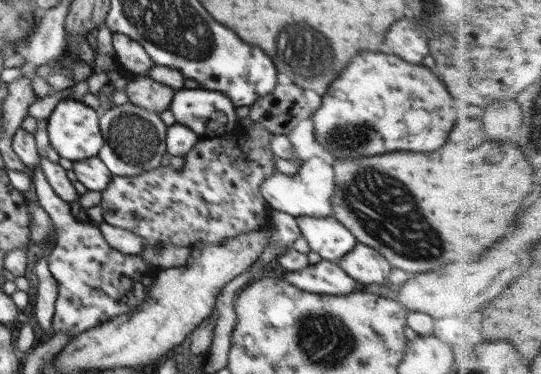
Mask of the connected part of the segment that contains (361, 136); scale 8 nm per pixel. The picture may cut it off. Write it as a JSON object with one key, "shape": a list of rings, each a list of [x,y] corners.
{"shape":[[[361,51],[322,95],[320,108],[312,113],[311,120],[317,142],[333,155],[332,160],[355,159],[391,151],[437,151],[447,141],[455,121],[461,121],[461,117],[467,117],[469,121],[473,117],[472,113],[469,115],[469,101],[467,115],[461,115],[461,103],[455,103],[455,107],[453,103],[455,99],[451,99],[445,85],[427,67],[411,65],[395,55]]]}

